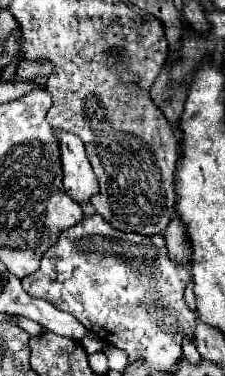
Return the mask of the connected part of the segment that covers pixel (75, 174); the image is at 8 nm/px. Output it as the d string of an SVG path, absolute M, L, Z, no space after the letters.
M53 130L53 136L59 140L65 192L75 202L89 202L91 196L99 192L99 182L89 164L83 142L75 134L63 130Z

